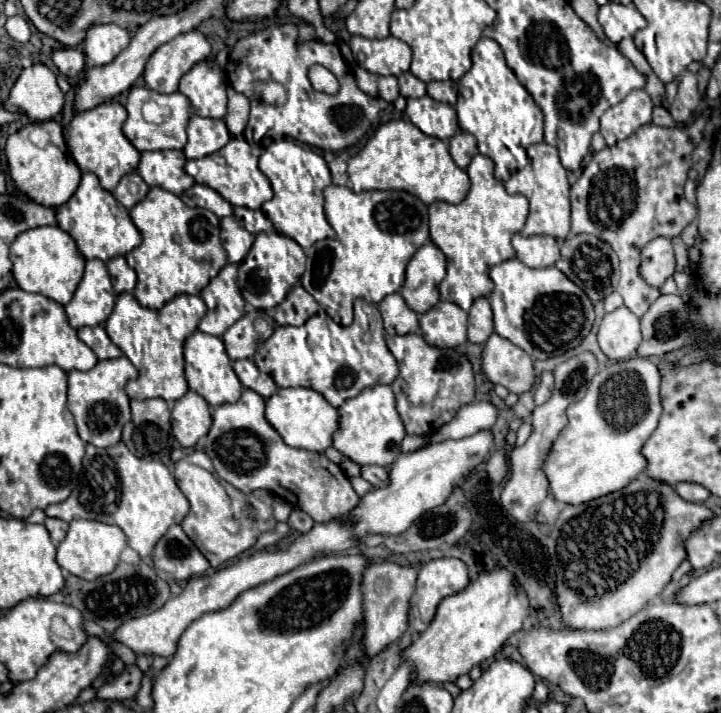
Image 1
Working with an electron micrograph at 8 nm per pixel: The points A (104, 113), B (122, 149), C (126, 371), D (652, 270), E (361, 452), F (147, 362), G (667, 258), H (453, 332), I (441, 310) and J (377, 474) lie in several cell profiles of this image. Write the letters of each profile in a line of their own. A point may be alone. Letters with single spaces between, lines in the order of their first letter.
A B
C
D G
E
F
H I
J

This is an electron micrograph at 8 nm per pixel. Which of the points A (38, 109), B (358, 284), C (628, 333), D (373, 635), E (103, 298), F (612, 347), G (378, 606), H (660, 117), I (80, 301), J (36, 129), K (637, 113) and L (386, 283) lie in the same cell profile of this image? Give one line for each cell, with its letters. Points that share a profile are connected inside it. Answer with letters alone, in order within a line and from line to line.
A
B L
C F
D G
E I
H
J
K

